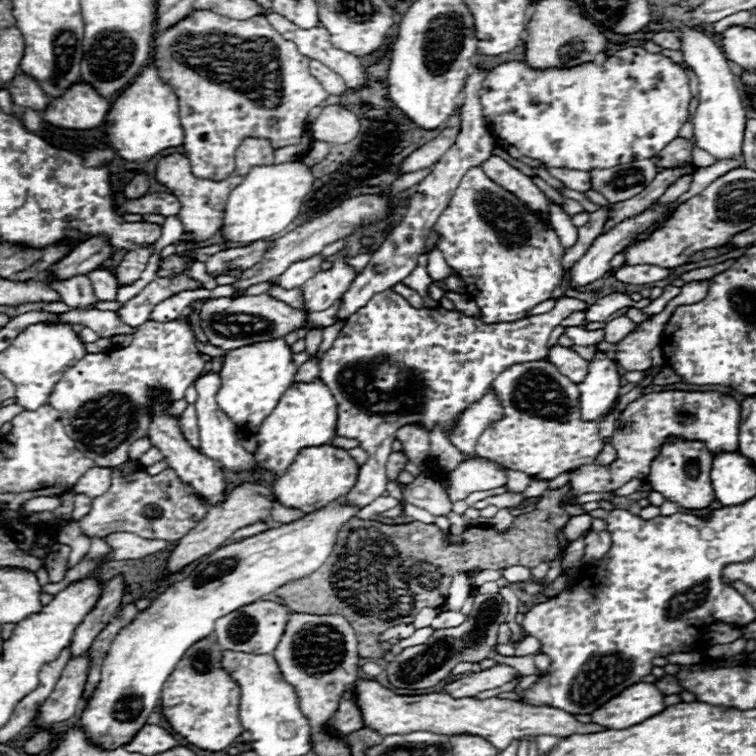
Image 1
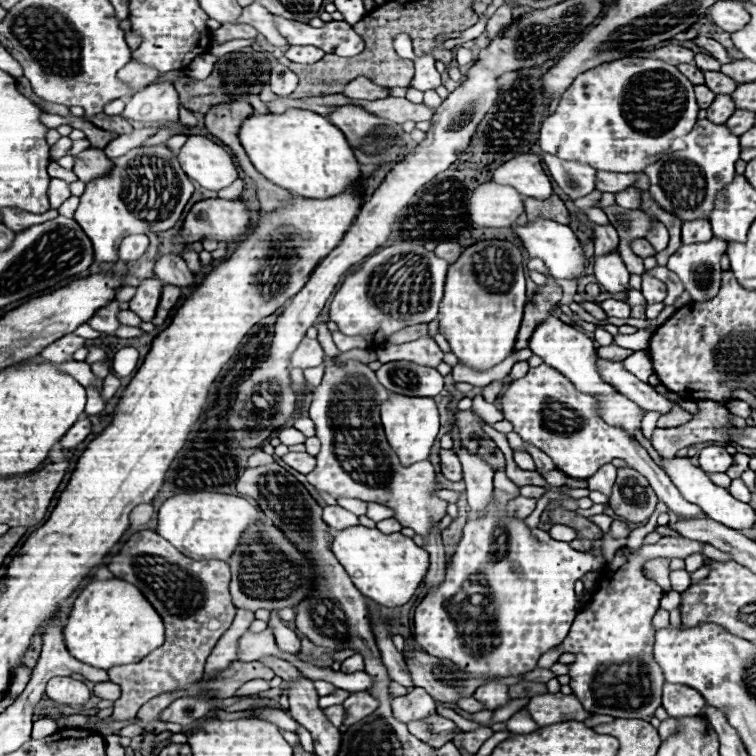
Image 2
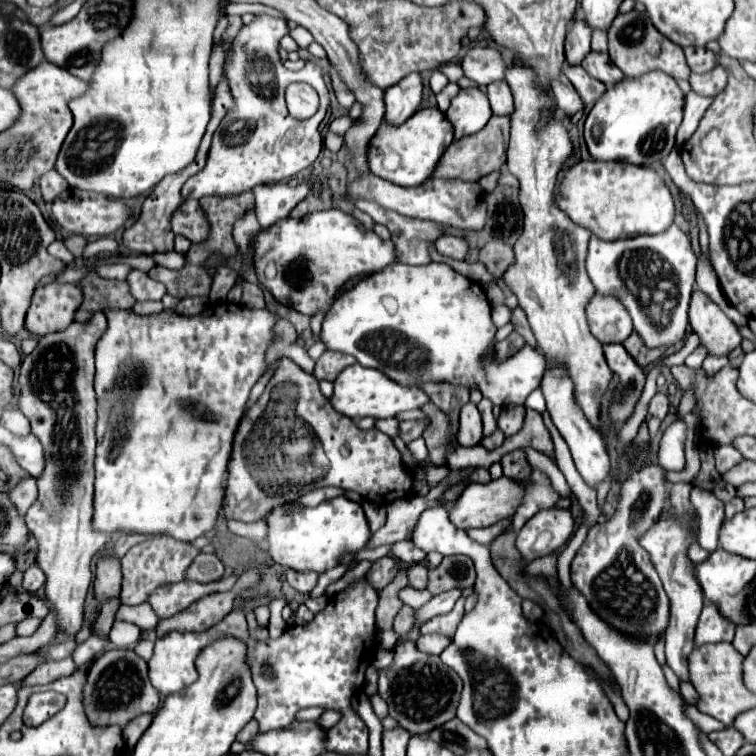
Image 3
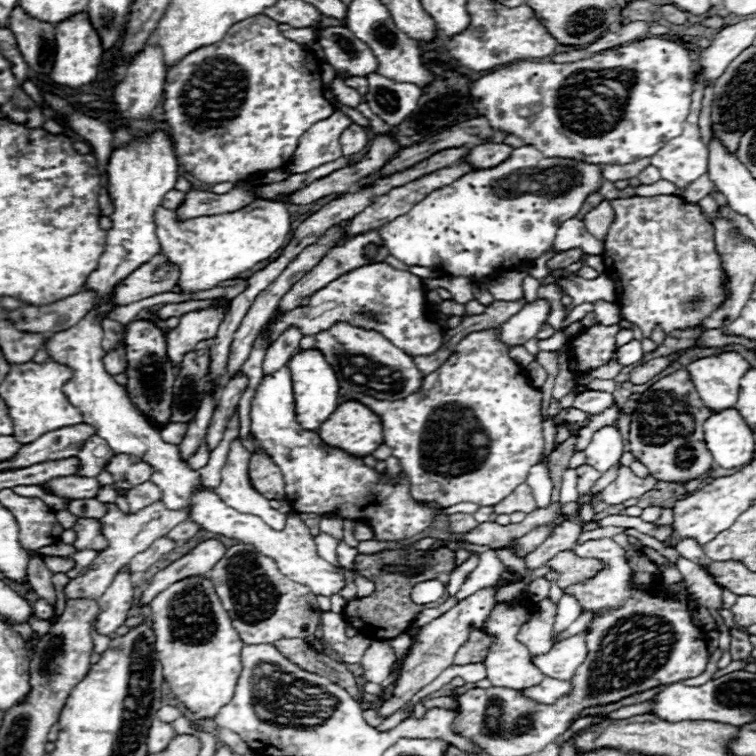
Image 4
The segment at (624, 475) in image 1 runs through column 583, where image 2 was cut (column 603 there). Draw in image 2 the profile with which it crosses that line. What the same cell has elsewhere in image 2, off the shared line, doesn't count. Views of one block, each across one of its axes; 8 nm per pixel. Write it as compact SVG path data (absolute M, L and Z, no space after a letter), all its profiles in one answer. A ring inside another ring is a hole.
M606 464L604 468L600 468L596 472L596 476L590 476L586 482L588 482L588 488L590 490L598 490L598 492L602 492L602 494L606 494L610 498L614 480L616 480L616 466Z

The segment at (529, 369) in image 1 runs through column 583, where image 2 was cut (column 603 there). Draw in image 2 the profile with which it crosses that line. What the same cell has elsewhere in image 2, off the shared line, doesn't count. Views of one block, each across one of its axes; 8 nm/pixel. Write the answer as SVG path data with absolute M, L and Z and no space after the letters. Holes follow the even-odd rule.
M540 364L536 368L530 368L524 378L514 380L508 386L508 390L500 396L500 410L504 414L504 420L512 422L514 432L518 432L524 442L530 442L532 446L546 452L556 464L556 468L566 476L584 480L604 464L612 462L614 458L622 458L634 470L648 478L658 498L674 514L682 518L704 518L704 512L700 508L688 504L688 500L680 496L678 488L672 484L668 474L652 462L648 452L632 436L628 436L628 432L622 432L622 428L610 426L604 420L600 420L592 396L576 392L574 384L568 382L564 374L556 372L556 368Z

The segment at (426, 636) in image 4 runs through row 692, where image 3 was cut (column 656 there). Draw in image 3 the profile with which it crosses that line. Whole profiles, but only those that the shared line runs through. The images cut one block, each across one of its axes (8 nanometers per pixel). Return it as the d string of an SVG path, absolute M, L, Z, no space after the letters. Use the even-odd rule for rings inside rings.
M656 394L650 402L650 414L658 416L660 420L668 414L668 408L670 408L670 398L666 394Z

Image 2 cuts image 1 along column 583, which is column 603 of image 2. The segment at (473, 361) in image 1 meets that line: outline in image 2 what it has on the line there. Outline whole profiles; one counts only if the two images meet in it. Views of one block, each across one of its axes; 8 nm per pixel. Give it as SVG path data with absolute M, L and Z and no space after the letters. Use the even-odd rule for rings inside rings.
M612 298L600 302L600 308L608 316L616 316L616 318L628 318L630 316L630 306L626 302L618 302L618 300L612 300Z

